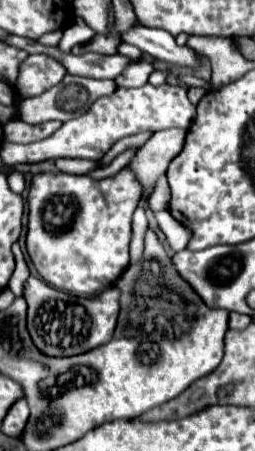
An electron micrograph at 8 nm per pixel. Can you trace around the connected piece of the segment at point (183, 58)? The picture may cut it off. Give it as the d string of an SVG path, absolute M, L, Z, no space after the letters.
M136 22L128 32L122 34L122 42L138 46L152 58L166 60L174 66L196 66L200 62L200 56L188 46L178 46L172 34L158 28L142 26L140 22Z

